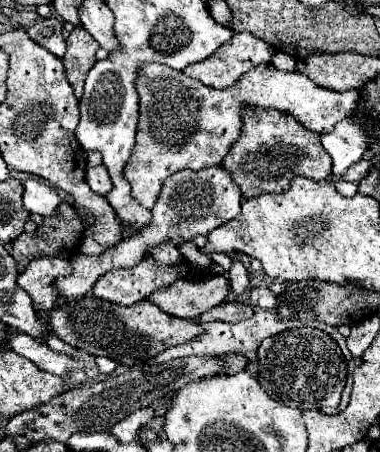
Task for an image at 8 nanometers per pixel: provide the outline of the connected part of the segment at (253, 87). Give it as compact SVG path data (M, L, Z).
M143 64L137 72L135 86L141 98L141 118L137 128L137 144L123 174L131 184L131 194L135 194L145 208L153 208L161 194L163 182L175 172L185 168L201 170L221 164L231 144L239 140L243 128L243 104L287 112L307 130L327 134L339 120L357 118L363 102L361 90L333 92L319 88L307 76L299 72L279 72L271 64L251 68L225 90L209 88L165 64Z

